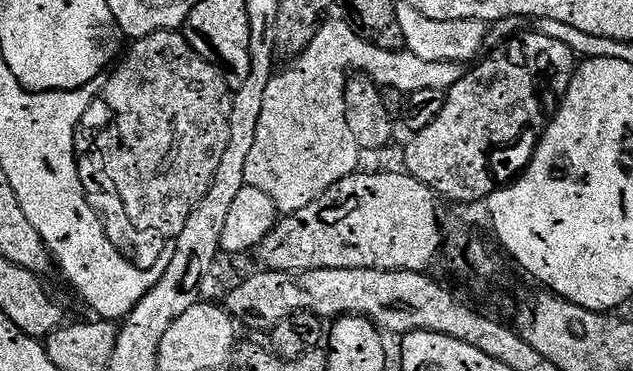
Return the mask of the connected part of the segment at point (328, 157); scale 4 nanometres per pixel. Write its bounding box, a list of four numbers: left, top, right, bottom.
[245,19,461,214]

